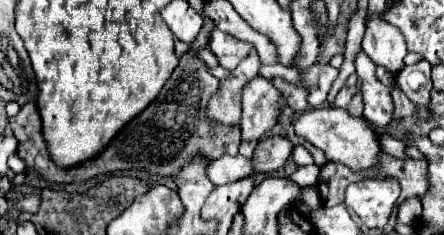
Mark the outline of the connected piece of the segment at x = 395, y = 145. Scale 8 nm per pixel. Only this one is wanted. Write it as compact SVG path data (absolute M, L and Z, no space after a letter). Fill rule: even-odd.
M377 128L379 136L381 136L381 148L383 152L387 152L389 156L395 156L395 158L405 158L407 160L407 154L405 154L405 148L403 148L403 142L401 140L393 140L391 136L385 136L381 132L381 128Z

